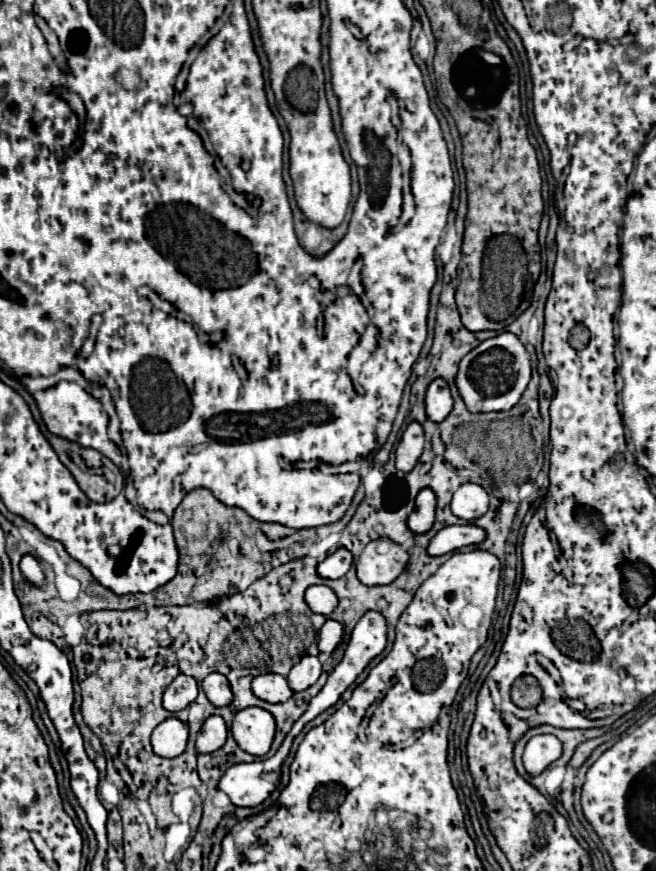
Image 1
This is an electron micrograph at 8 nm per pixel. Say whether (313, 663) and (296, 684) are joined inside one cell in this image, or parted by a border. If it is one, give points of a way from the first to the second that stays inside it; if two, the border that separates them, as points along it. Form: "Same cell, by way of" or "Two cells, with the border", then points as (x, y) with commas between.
Same cell, by way of (306, 663)

